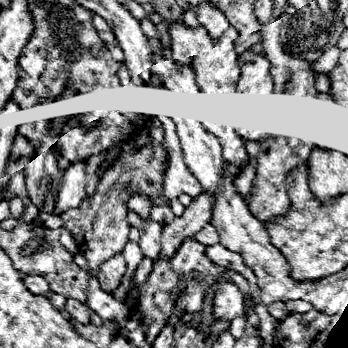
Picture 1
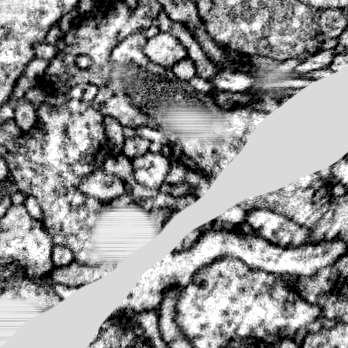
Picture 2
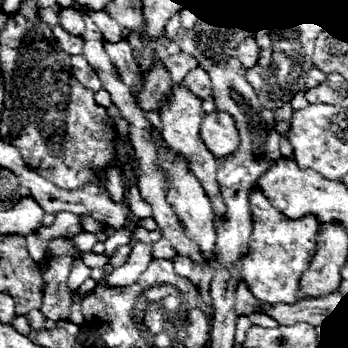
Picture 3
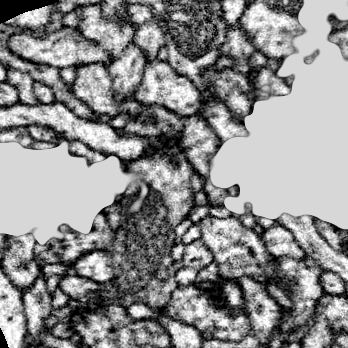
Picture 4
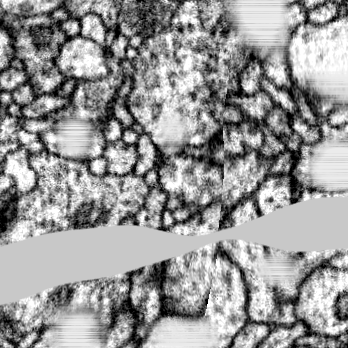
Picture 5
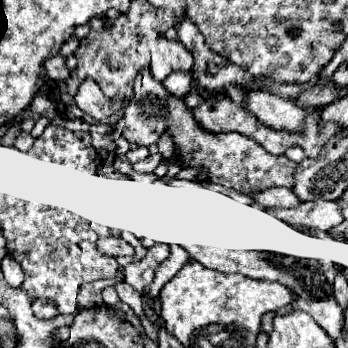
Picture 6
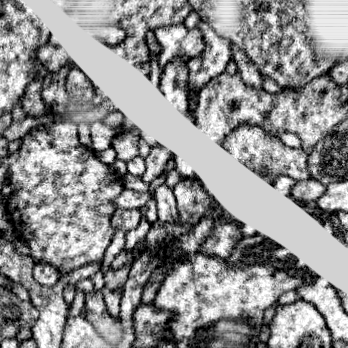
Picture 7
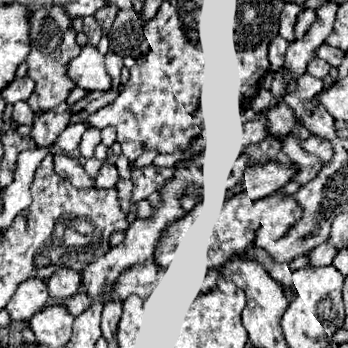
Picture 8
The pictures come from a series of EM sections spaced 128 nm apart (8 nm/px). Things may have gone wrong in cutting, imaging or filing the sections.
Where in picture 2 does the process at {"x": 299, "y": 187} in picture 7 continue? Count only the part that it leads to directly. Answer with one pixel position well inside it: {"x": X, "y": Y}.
{"x": 268, "y": 225}

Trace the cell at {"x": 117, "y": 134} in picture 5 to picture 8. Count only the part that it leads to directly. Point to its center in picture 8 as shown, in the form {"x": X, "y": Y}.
{"x": 87, "y": 146}

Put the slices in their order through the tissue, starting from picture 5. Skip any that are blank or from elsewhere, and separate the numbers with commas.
5, 8, 3, 1, 4, 2, 6, 7

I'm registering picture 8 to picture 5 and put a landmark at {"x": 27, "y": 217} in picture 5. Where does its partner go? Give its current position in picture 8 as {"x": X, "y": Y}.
{"x": 18, "y": 235}

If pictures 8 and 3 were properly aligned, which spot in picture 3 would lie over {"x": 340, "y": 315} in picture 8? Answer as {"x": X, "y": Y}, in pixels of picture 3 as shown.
{"x": 345, "y": 113}

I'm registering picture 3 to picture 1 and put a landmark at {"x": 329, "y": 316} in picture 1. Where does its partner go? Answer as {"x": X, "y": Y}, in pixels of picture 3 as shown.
{"x": 295, "y": 334}

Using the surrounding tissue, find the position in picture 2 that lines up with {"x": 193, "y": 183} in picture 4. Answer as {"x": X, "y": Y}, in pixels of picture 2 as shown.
{"x": 206, "y": 170}

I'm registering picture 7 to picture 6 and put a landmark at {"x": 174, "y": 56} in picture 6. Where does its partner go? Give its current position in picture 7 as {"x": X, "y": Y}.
{"x": 184, "y": 38}

